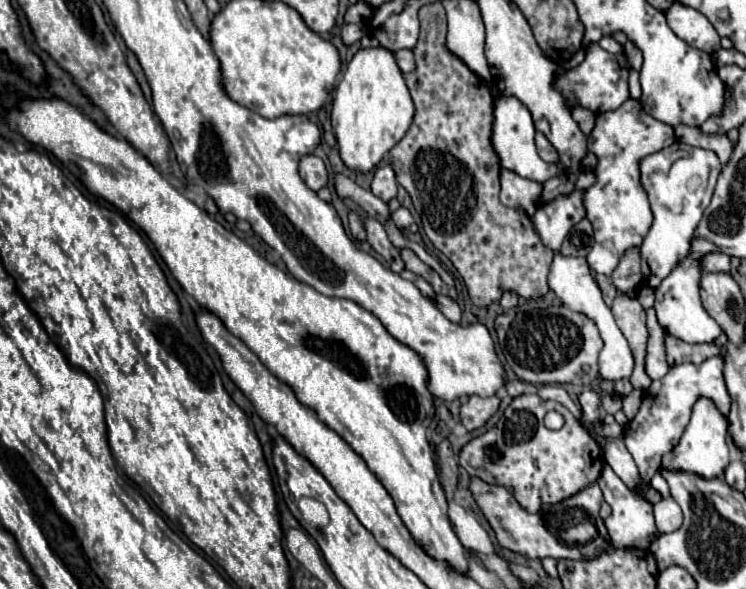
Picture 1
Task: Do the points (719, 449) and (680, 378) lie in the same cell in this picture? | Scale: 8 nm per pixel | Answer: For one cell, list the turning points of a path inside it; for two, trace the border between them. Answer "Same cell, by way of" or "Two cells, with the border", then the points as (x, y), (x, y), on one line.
Two cells, with the border (662, 467), (662, 457), (671, 452), (676, 443), (679, 443), (691, 419), (692, 407), (697, 398), (701, 396), (710, 398), (727, 417)

